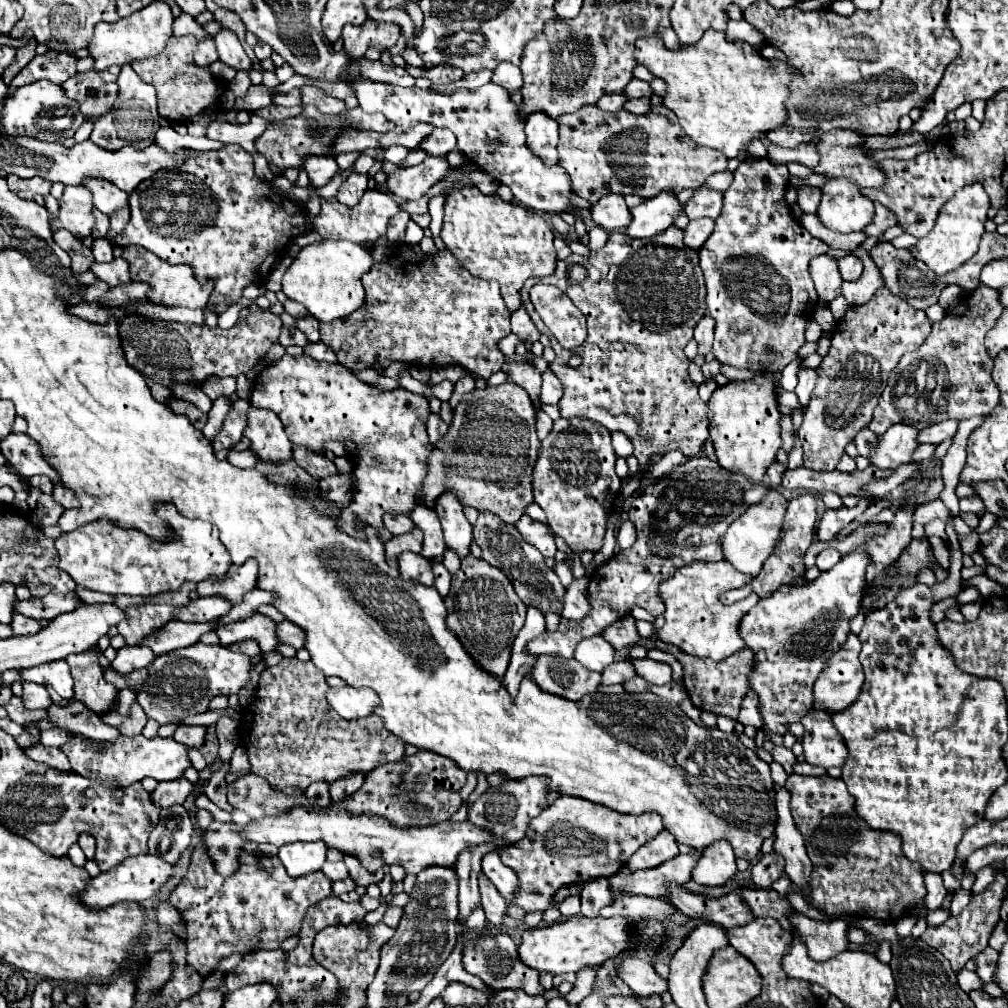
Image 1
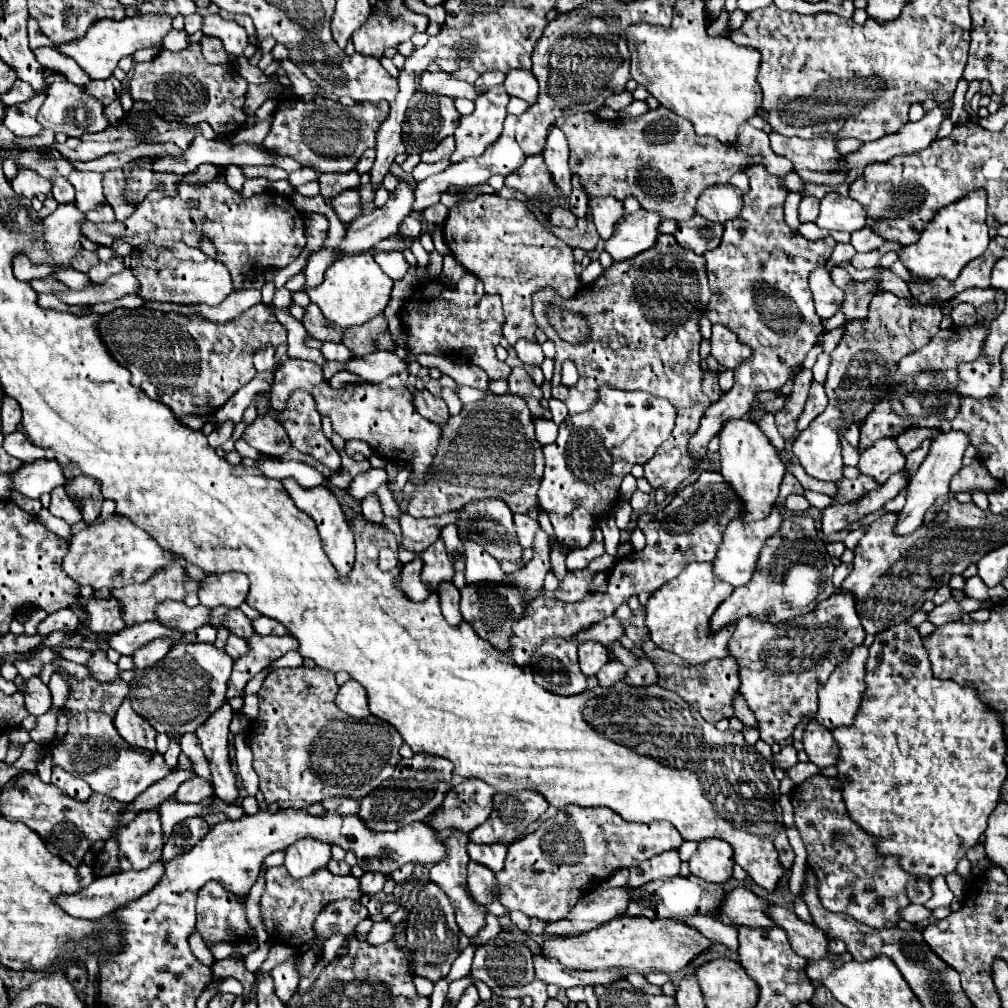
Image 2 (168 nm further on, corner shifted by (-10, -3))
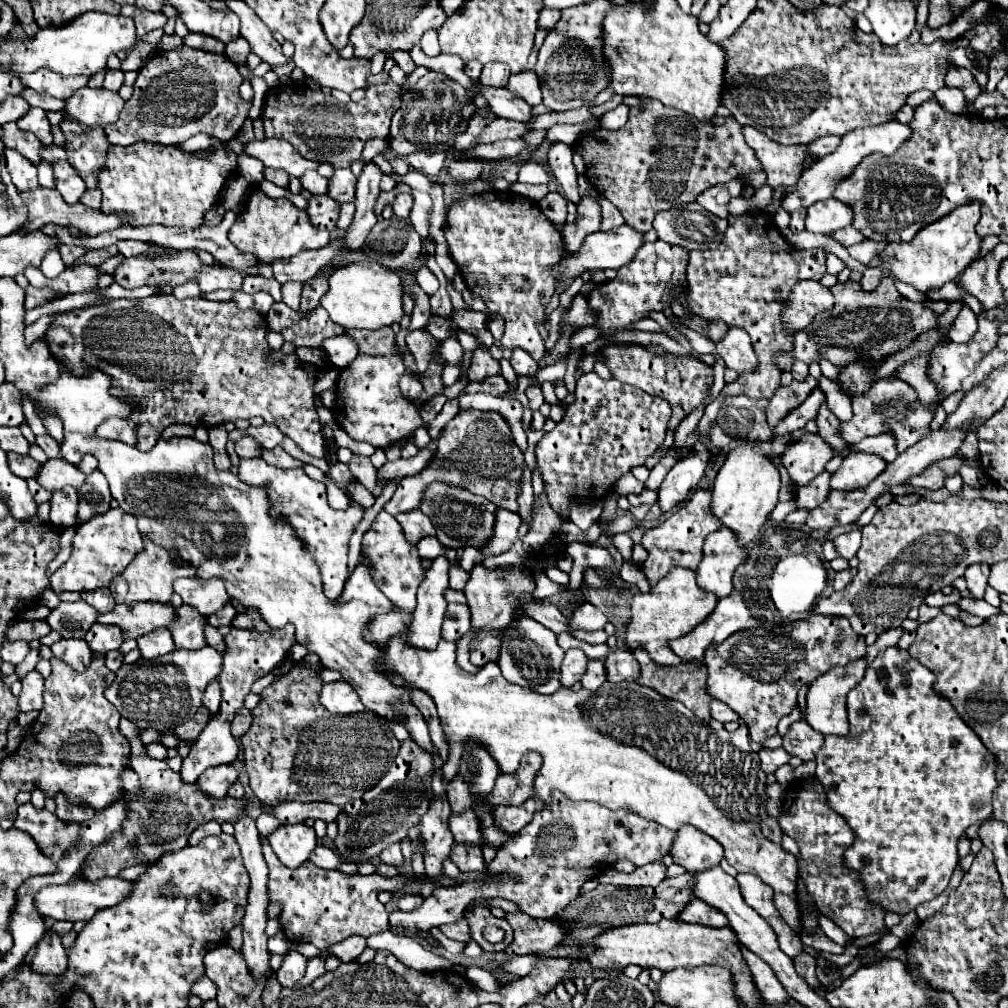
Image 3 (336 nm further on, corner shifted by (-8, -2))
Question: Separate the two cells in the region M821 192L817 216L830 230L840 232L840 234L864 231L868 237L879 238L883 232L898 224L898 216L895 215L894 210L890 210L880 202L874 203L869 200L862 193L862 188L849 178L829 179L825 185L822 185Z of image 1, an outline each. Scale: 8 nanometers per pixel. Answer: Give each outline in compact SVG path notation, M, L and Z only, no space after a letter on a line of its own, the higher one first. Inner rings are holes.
M846 177L829 179L821 187L817 216L830 230L849 234L865 231L875 217L874 202Z
M880 202L874 203L875 217L869 227L865 228L867 236L879 238L883 232L886 232L892 226L898 224L898 216L894 210L890 210L887 206L883 206Z

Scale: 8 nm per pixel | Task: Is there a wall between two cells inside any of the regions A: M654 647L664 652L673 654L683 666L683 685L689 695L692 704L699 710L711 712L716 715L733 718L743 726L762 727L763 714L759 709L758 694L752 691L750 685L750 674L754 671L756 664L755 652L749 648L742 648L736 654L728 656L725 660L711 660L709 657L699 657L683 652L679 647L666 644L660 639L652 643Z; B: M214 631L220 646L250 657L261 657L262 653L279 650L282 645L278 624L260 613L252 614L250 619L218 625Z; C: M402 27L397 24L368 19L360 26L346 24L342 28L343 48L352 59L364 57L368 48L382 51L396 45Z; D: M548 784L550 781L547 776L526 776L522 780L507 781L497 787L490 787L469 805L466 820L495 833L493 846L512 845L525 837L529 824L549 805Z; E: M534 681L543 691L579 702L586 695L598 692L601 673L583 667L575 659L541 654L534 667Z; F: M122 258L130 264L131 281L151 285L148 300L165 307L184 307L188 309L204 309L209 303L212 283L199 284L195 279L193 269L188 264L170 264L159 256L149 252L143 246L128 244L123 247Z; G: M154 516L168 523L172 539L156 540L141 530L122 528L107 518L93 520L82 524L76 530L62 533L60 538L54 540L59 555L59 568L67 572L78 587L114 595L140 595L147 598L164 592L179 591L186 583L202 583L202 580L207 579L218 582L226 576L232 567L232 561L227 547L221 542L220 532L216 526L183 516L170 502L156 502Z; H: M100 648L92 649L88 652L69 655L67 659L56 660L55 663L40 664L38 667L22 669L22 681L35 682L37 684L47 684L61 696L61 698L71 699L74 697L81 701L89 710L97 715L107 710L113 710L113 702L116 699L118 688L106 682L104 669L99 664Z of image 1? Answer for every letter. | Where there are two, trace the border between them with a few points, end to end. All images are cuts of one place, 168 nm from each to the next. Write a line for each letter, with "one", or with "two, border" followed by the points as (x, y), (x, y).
A: two, border (751, 691), (742, 700), (736, 721)
B: two, border (229, 646), (243, 639), (251, 638), (258, 644), (262, 652)
C: one
D: one
E: one
F: one
G: one
H: two, border (65, 659), (64, 661), (69, 668), (73, 680), (74, 696)

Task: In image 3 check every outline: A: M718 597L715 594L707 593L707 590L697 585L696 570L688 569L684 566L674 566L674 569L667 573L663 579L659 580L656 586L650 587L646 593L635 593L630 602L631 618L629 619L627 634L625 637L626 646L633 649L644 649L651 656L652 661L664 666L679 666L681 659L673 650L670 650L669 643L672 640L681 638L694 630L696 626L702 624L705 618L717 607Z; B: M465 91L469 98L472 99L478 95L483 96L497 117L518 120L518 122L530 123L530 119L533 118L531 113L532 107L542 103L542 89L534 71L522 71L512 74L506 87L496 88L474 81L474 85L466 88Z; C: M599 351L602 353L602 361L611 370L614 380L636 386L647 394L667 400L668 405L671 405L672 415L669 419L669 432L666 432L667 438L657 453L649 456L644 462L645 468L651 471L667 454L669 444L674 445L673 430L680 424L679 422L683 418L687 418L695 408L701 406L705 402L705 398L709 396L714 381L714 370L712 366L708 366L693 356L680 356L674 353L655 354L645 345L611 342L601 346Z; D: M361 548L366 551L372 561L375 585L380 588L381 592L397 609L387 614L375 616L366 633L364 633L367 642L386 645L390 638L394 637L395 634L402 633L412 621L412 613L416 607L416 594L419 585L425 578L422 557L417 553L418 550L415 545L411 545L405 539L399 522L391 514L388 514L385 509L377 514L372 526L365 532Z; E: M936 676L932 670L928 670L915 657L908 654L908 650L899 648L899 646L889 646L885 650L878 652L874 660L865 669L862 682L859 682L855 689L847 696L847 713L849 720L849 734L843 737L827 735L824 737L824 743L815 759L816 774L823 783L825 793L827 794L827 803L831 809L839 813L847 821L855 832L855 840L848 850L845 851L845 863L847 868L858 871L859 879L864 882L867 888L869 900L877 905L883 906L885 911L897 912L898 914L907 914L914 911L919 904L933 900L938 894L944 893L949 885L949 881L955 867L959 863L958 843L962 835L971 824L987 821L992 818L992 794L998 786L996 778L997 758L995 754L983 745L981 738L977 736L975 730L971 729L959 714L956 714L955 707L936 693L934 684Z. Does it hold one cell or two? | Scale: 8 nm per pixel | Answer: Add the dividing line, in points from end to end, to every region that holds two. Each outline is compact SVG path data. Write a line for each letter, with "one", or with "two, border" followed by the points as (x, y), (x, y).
A: one
B: two, border (505, 89), (520, 97), (531, 107)
C: one
D: one
E: one

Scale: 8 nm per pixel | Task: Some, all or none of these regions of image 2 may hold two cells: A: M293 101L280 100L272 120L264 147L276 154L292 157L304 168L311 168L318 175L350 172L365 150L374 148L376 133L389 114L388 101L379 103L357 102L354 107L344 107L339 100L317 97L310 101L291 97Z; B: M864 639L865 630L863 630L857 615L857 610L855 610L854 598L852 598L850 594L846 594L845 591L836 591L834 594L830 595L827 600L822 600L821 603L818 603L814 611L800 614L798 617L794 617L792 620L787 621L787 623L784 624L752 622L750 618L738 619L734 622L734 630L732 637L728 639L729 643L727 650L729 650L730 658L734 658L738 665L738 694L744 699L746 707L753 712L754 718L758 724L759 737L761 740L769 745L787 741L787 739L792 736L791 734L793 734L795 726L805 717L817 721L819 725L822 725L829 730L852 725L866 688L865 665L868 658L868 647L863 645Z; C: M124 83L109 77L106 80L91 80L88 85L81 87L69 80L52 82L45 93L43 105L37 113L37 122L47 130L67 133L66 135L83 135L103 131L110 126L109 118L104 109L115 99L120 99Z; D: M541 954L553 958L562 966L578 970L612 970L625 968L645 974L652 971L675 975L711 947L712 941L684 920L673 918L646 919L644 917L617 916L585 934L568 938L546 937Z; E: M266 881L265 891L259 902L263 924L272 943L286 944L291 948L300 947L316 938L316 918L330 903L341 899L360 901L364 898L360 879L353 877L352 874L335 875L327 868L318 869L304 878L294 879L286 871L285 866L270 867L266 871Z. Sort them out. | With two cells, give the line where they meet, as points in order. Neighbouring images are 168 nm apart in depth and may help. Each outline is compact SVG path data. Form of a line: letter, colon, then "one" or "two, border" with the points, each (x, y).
A: one
B: two, border (862, 644), (856, 645), (849, 652), (817, 690), (817, 707), (813, 718)
C: two, border (84, 87), (94, 96), (105, 106)
D: one
E: one

